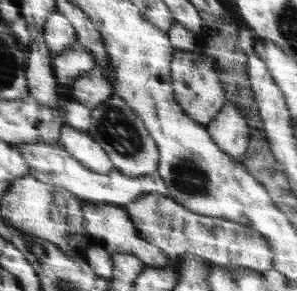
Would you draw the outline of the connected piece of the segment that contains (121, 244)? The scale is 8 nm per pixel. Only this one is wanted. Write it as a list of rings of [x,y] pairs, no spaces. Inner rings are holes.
[[[83,203],[84,217],[87,222],[87,231],[92,241],[95,241],[110,254],[129,253],[140,257],[147,267],[163,268],[168,265],[168,256],[153,244],[149,244],[140,237],[140,233],[134,228],[134,222],[126,214],[121,205],[109,203]]]

